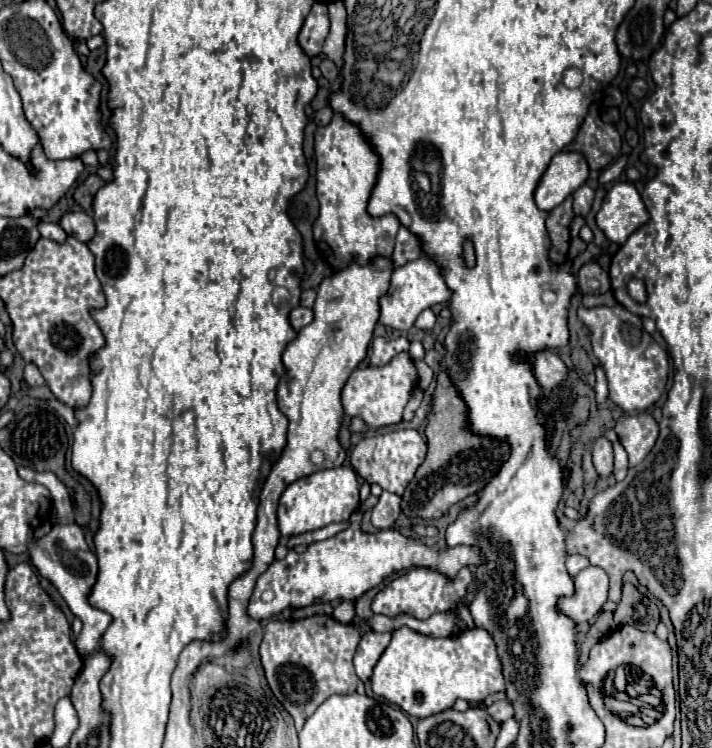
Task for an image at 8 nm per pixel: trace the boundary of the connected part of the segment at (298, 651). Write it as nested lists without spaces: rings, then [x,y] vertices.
[[[310,616],[302,620],[272,620],[266,626],[260,658],[272,694],[294,718],[300,732],[304,722],[332,694],[352,694],[358,676],[352,664],[360,632],[354,624],[340,624],[332,616]]]

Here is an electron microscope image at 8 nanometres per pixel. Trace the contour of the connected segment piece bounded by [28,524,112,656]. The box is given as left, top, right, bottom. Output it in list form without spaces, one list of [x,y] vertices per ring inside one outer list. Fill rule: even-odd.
[[[56,524],[48,532],[48,536],[42,536],[42,538],[30,536],[28,554],[30,554],[30,562],[40,572],[40,576],[46,578],[46,580],[50,580],[56,586],[56,590],[62,594],[62,598],[70,606],[72,614],[82,620],[82,624],[84,624],[82,632],[80,632],[80,636],[74,642],[76,648],[78,648],[78,652],[84,656],[86,652],[98,650],[100,636],[108,628],[112,616],[108,616],[106,612],[102,612],[98,608],[92,608],[88,604],[88,594],[90,594],[90,590],[92,590],[94,582],[96,582],[98,566],[96,566],[96,556],[88,548],[80,526],[78,524]]]

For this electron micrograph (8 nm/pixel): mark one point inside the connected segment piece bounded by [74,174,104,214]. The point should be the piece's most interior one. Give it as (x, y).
(85, 191)

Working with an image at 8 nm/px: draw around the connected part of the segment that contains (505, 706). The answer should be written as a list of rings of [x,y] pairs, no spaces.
[[[506,699],[497,701],[486,707],[487,713],[498,723],[502,724],[513,716],[513,707]]]

